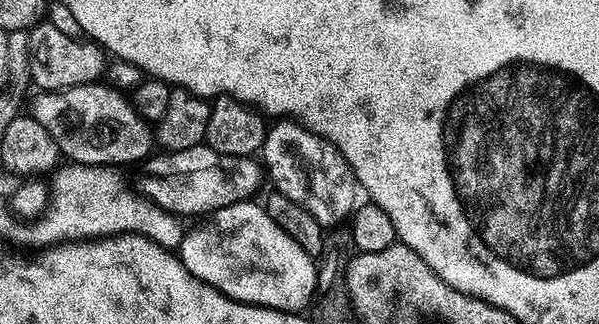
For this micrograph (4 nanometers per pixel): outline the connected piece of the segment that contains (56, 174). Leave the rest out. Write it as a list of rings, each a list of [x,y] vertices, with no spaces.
[[[79,162],[62,164],[53,171],[49,179],[49,198],[45,210],[33,220],[27,221],[18,230],[18,238],[26,246],[45,248],[60,242],[73,240],[101,240],[109,238],[112,234],[139,234],[166,250],[177,251],[182,245],[184,226],[181,226],[179,215],[169,214],[160,204],[156,204],[145,194],[134,190],[126,183],[126,178],[121,169],[112,166],[89,166]]]

